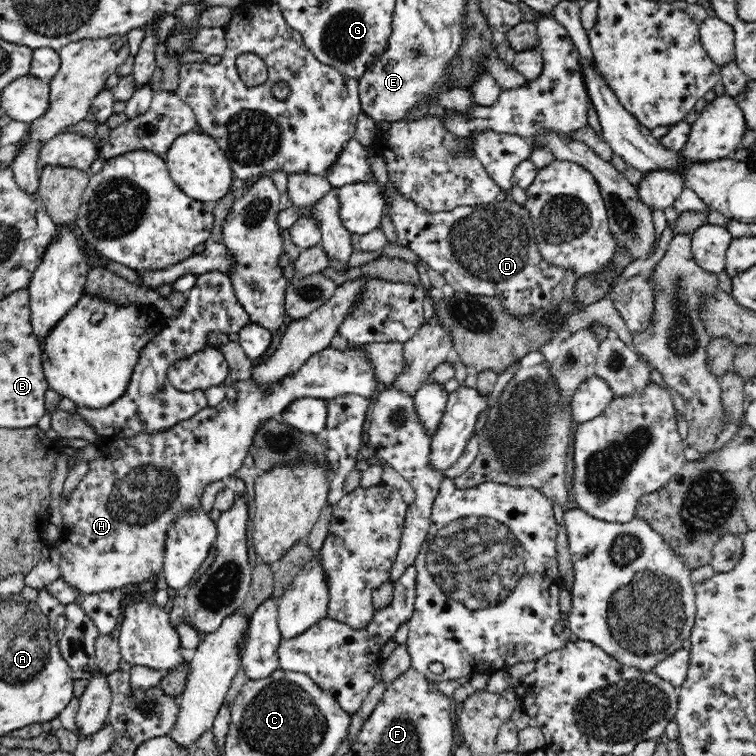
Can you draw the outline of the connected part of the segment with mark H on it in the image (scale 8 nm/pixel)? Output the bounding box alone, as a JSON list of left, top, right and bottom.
[53,342,380,594]

